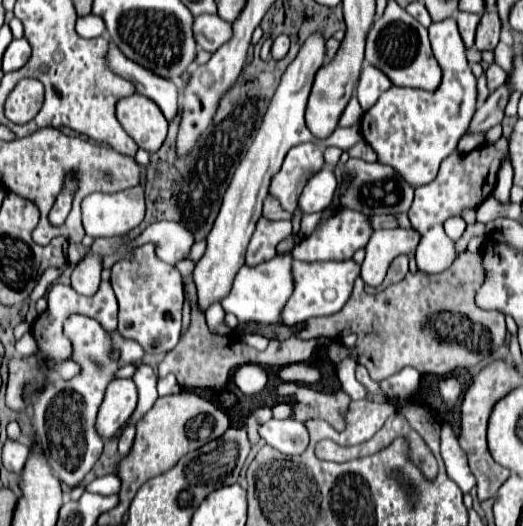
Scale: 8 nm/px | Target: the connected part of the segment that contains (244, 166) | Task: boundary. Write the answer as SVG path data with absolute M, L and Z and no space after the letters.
M320 31L312 33L308 41L304 41L304 45L300 47L296 59L286 67L282 81L262 119L262 125L254 137L254 143L250 145L246 157L240 161L232 177L232 185L224 193L224 201L216 217L216 223L210 235L206 237L206 243L208 243L206 253L196 263L196 269L194 269L194 283L198 287L198 303L202 309L206 309L210 303L220 301L222 297L230 293L234 275L244 265L244 253L246 253L248 241L262 215L262 203L268 195L270 181L274 173L282 167L282 161L288 149L298 143L306 143L306 141L316 143L316 137L308 131L304 123L304 109L306 109L306 101L308 101L310 89L314 83L314 75L324 65L324 55L326 55L324 35Z

